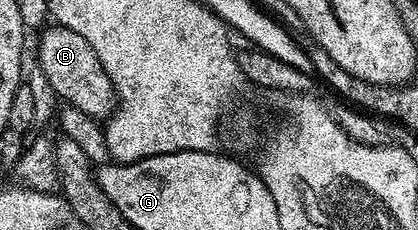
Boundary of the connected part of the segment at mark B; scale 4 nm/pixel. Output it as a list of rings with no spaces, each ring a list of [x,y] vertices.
[[[54,23],[53,28],[45,26],[40,29],[41,37],[37,40],[35,59],[41,64],[43,74],[54,88],[54,94],[68,107],[83,110],[83,114],[94,118],[108,118],[115,111],[115,93],[111,78],[107,78],[107,70],[95,58],[95,50],[91,50],[86,42],[75,30],[65,28]]]

